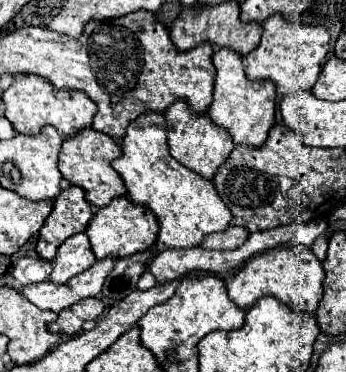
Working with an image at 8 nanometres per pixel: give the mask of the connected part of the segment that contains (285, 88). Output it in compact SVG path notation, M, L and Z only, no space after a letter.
M271 16L263 22L261 44L255 48L255 52L243 58L243 66L251 82L269 80L275 84L279 96L287 96L293 92L309 92L313 88L327 52L329 32L323 26L301 28L283 20L283 16Z

